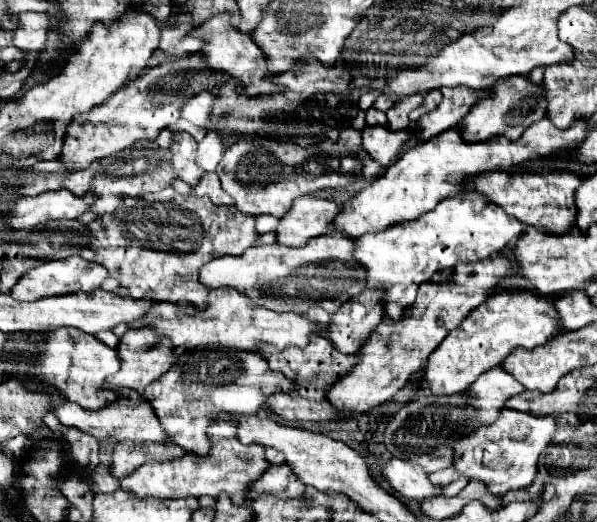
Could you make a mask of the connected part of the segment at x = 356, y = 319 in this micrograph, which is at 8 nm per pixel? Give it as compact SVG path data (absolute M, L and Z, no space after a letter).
M365 289L365 303L347 301L341 305L337 313L333 313L329 321L327 339L341 353L357 353L371 331L383 319L383 303L379 303L383 295L379 291Z

